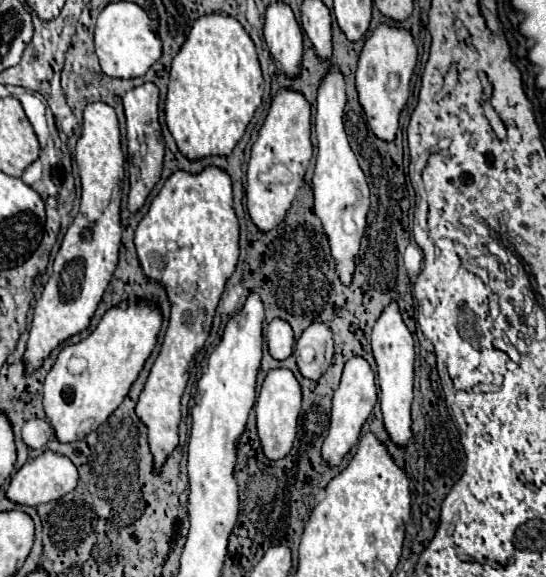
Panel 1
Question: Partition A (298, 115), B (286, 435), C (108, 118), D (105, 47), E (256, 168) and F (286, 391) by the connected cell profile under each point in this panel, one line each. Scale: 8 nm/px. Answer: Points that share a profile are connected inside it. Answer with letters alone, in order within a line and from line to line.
A E
B F
C
D

